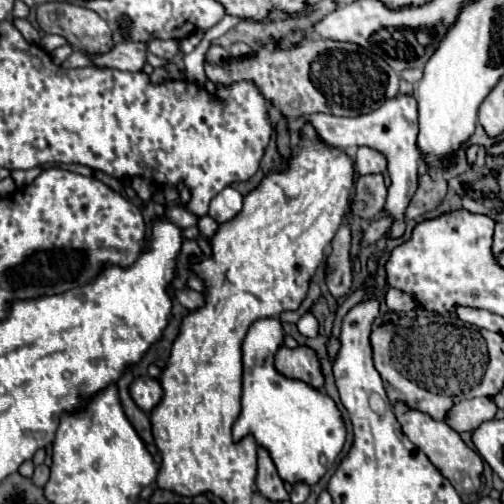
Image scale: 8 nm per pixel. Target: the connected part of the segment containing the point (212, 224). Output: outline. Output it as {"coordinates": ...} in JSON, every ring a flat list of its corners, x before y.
{"coordinates":[[201,216,199,218,199,222,197,222,197,228,199,228,199,232,203,234,203,236,211,236,211,234,215,234,215,230,217,230,217,222,211,218,211,216]]}

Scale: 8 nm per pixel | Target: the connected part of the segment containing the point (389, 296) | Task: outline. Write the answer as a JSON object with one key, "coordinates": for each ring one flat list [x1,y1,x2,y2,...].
{"coordinates":[[389,288,385,294,385,304,393,312,409,312,415,308,415,300,409,294,403,294,401,290]]}

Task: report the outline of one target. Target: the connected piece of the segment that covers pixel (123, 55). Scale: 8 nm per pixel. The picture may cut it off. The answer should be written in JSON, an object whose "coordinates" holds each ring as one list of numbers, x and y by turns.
{"coordinates":[[121,42,105,54,87,54,87,58,95,66,107,66,117,70,143,70,145,48,147,44,141,42]]}

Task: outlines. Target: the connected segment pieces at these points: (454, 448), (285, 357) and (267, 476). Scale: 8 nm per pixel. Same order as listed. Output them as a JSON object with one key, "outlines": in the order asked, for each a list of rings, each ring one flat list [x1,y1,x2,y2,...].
{"outlines":[[[393,406,399,424,403,426,405,436,419,448,425,452,425,456,431,460,431,464,453,484,453,488,459,494,469,494,475,492,481,484,481,470,483,470,483,462,481,456,471,450,459,434,455,434,455,430,451,430,451,426,447,426,441,420,433,420,427,418,427,414,419,412,419,410,407,410,407,406]],[[283,346,275,354,275,368,285,378,301,380,315,390,323,390,323,376,319,368,319,360,311,348,299,346,295,350]],[[259,446,257,450,257,478,255,478,257,492,267,500,287,500,289,494,283,488,283,480,277,474,277,468,269,456,269,452]]]}

